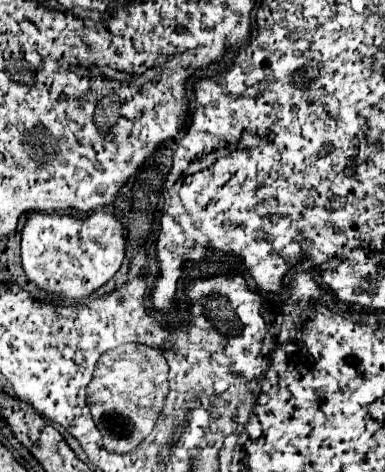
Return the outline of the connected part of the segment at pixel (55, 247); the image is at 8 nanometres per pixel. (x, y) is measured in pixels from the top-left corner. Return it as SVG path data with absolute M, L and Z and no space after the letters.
M95 210L85 218L33 212L21 230L21 258L31 282L69 300L85 298L109 282L125 258L125 230L115 214Z

